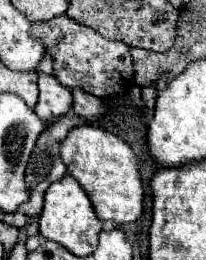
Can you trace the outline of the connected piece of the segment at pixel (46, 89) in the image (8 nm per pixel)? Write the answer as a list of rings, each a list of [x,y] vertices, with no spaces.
[[[39,73],[39,101],[35,105],[35,113],[41,119],[59,119],[71,111],[73,97],[71,91],[57,83],[53,75]]]

